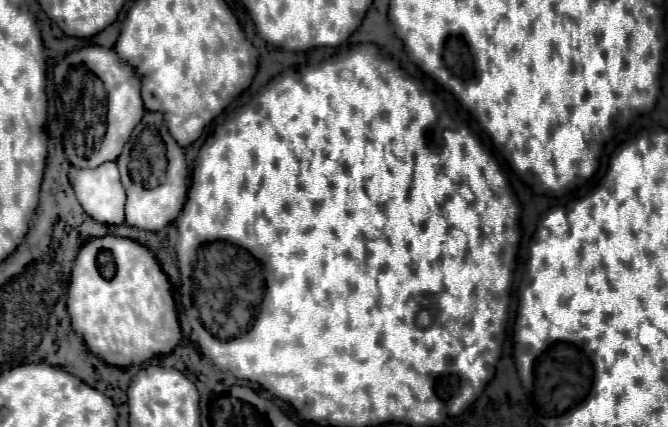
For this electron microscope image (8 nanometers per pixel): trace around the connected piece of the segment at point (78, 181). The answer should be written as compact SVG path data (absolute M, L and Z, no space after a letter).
M105 162L89 170L75 170L73 188L79 204L91 220L109 226L123 224L125 190L115 162Z

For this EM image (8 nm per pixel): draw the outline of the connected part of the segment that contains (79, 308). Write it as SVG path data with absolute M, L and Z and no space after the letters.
M119 236L93 238L79 250L71 270L67 310L69 310L71 328L77 330L89 352L111 366L123 368L131 364L143 364L155 356L167 356L181 340L175 302L171 296L171 284L167 276L159 268L153 254L145 246L129 238L119 238Z

